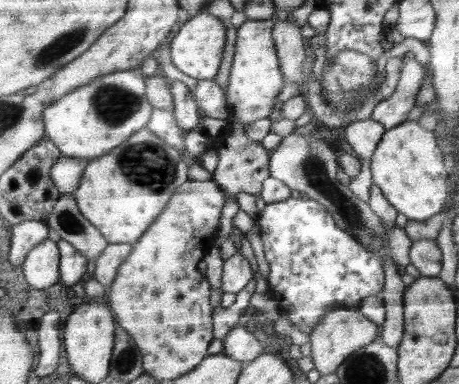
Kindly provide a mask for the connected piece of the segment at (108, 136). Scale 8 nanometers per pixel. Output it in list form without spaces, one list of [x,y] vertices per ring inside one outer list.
[[[133,71],[113,73],[73,91],[46,109],[47,138],[55,141],[64,156],[97,159],[148,128],[154,106],[146,93],[147,83]]]

